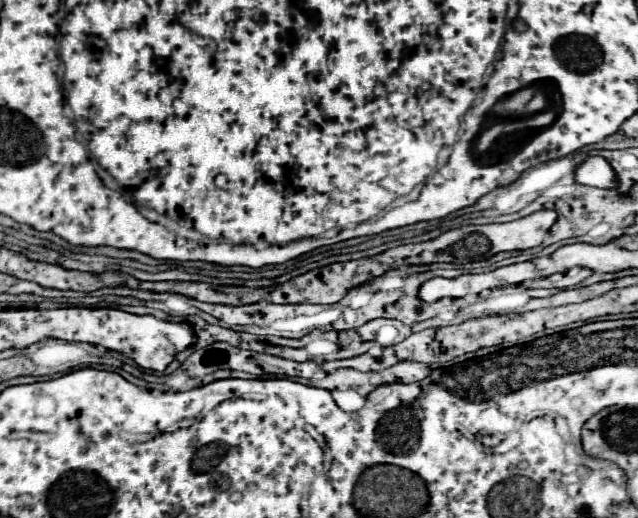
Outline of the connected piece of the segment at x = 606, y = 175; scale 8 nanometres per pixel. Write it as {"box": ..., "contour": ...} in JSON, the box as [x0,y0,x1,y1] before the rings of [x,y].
{"box":[575,156,617,188],"contour":[[[589,156],[575,170],[575,182],[597,188],[617,188],[617,172],[603,156]]]}

